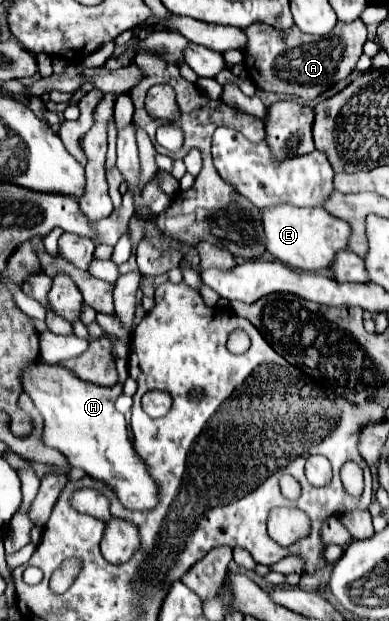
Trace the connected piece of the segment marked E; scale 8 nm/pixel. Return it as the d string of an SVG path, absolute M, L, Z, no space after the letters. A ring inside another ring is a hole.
M278 205L262 211L262 227L266 235L266 249L288 267L302 271L318 271L332 265L336 253L348 249L350 227L336 219L322 207L300 209L294 205Z

